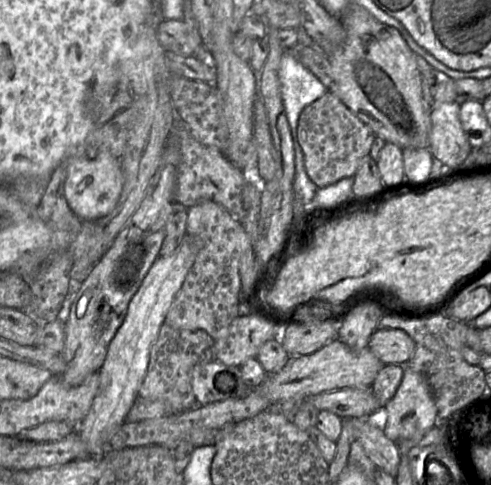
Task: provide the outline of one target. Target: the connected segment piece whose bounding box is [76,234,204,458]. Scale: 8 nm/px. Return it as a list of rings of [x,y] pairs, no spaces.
[[[186,234],[178,248],[169,256],[159,256],[140,288],[131,299],[124,320],[111,341],[103,365],[99,369],[100,386],[87,416],[78,425],[77,433],[88,446],[87,458],[102,458],[110,450],[105,443],[126,420],[139,396],[147,373],[150,351],[157,340],[171,304],[192,268],[204,241]]]

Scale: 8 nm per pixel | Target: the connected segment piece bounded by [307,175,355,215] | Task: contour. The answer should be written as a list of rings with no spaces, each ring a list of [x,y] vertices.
[[[355,175],[343,178],[340,181],[318,188],[311,205],[307,206],[309,215],[316,215],[338,207],[351,200]]]

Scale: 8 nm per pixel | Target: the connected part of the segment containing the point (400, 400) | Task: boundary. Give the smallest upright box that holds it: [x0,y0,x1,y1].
[385,366,437,442]

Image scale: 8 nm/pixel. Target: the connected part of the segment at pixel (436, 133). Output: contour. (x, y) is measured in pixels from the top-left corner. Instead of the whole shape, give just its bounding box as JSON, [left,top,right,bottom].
[428,101,472,168]

